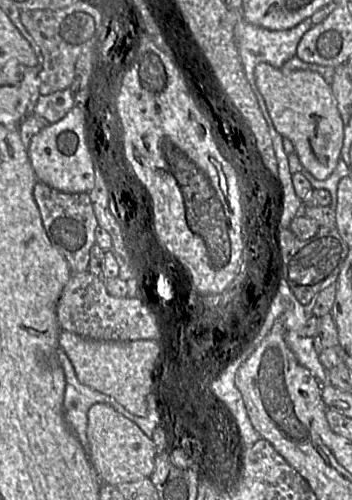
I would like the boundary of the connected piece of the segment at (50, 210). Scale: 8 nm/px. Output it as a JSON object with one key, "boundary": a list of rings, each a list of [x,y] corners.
{"boundary":[[[38,182],[33,197],[41,214],[46,234],[67,261],[71,273],[88,271],[89,251],[95,243],[94,232],[98,223],[88,193],[64,193]]]}

